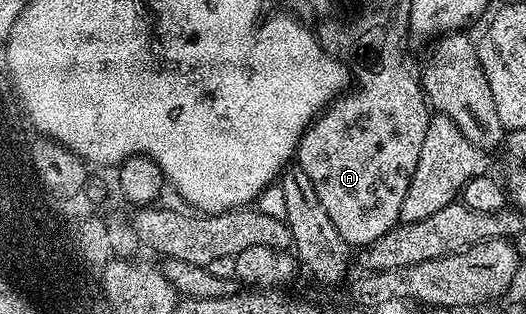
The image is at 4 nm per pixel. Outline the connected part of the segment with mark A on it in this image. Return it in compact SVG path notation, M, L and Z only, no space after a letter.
M376 70L376 74L364 74L364 86L355 83L354 88L335 98L328 107L312 121L312 125L304 131L300 137L300 145L296 147L294 155L298 168L310 176L310 182L314 184L314 192L318 192L318 200L322 200L322 208L334 220L334 228L338 228L338 236L347 242L349 247L363 248L371 245L380 236L390 232L401 221L400 213L404 207L404 201L410 188L410 180L414 176L414 168L418 168L418 155L422 152L422 140L426 140L428 131L428 120L430 117L430 103L425 95L423 85L418 81L417 75L413 71L407 74L400 74L400 70Z

